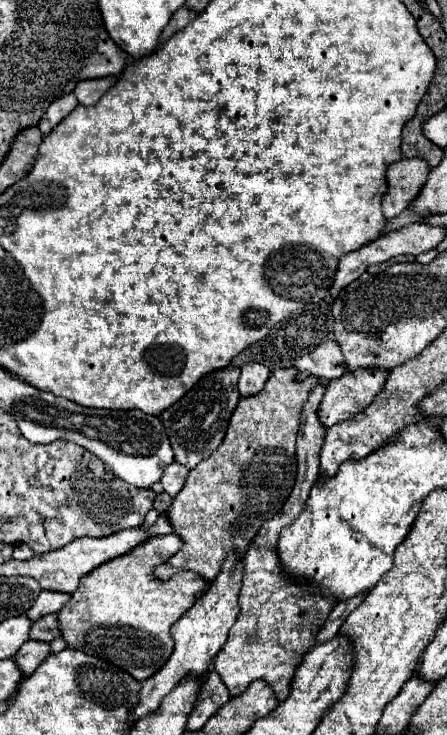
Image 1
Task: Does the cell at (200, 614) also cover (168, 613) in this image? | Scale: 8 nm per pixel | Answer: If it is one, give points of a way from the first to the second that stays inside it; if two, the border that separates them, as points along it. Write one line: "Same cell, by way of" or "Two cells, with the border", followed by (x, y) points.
Two cells, with the border (171, 633), (172, 626), (175, 626), (176, 622), (185, 613), (188, 613), (188, 610), (193, 608), (193, 605), (203, 595)

